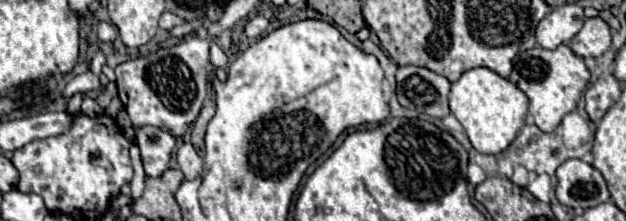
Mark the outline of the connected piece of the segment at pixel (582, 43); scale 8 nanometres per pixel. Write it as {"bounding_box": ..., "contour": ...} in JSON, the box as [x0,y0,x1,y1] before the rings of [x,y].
{"bounding_box":[570,18,610,58],"contour":[[[586,18],[582,30],[572,38],[570,48],[576,56],[598,58],[610,48],[610,28],[602,18]]]}

